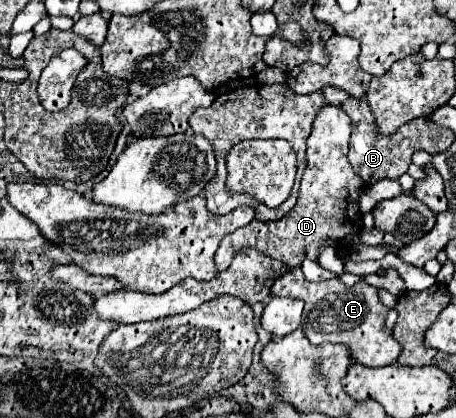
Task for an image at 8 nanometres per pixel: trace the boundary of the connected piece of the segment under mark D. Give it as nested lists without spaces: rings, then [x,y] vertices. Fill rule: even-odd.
[[[324,105],[312,125],[312,135],[308,137],[308,167],[302,175],[302,183],[300,183],[300,191],[298,191],[298,201],[296,207],[292,207],[282,219],[274,221],[274,223],[260,223],[260,221],[250,221],[246,227],[236,229],[232,235],[226,235],[220,243],[220,249],[216,253],[216,265],[218,271],[228,269],[230,261],[234,259],[234,255],[240,249],[256,249],[262,255],[268,255],[272,259],[282,261],[288,267],[300,267],[302,259],[316,259],[318,257],[318,249],[320,245],[332,245],[338,247],[338,243],[342,241],[344,235],[348,233],[356,233],[362,229],[362,219],[358,213],[358,197],[362,193],[364,181],[360,179],[360,175],[356,175],[346,159],[348,153],[348,141],[350,141],[350,117],[342,111],[342,107],[334,107],[334,105]]]

